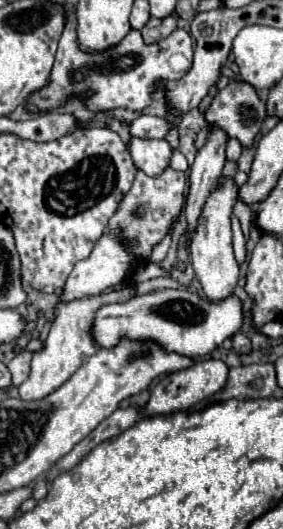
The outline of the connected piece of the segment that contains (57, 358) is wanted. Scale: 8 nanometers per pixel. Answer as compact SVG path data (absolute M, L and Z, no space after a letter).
M124 284L120 290L112 290L108 294L84 296L78 300L70 300L70 302L58 300L54 306L54 320L52 320L46 344L40 352L34 352L32 364L30 364L30 376L24 384L18 386L20 398L22 400L42 400L44 396L48 396L50 392L60 388L60 384L64 384L64 380L68 380L76 372L76 368L80 368L80 364L88 356L92 356L92 352L96 352L96 342L92 338L92 324L94 324L94 316L98 312L98 308L106 306L106 304L114 304L114 302L126 302L132 296L136 296L134 286Z

